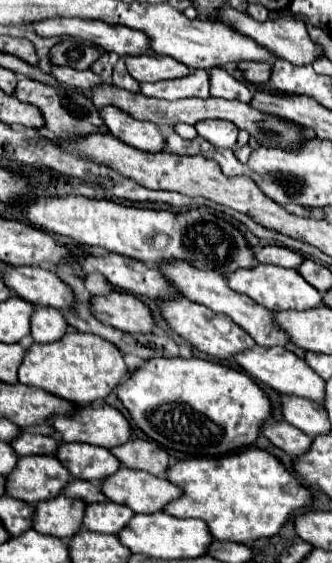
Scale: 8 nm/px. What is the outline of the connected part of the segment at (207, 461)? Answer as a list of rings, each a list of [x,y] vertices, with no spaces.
[[[243,449],[243,451],[219,455],[219,457],[177,461],[167,469],[167,479],[173,485],[177,485],[183,491],[183,495],[179,499],[167,503],[163,507],[165,513],[169,513],[173,517],[183,517],[183,519],[187,519],[187,517],[203,519],[207,523],[213,539],[235,541],[235,543],[243,543],[243,545],[251,545],[253,541],[263,539],[263,537],[273,537],[275,533],[279,533],[285,519],[293,511],[307,507],[313,501],[311,493],[295,479],[295,475],[291,475],[277,457],[273,457],[271,453],[261,451],[261,449]]]

